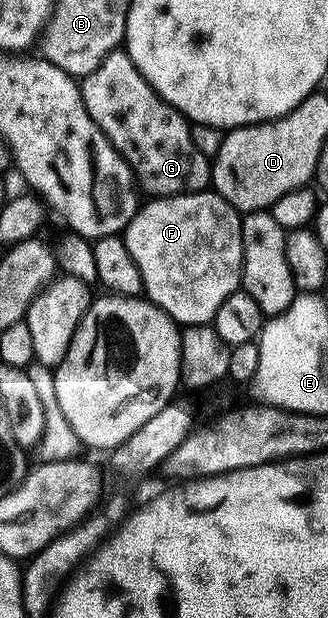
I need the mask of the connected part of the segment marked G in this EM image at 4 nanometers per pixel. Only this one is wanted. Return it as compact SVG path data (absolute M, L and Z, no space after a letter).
M117 48L113 50L112 53L107 54L102 60L102 64L98 64L98 68L94 68L94 72L90 72L83 78L82 85L80 86L80 94L84 97L84 106L88 109L88 117L91 118L93 127L95 127L99 133L104 135L105 139L110 143L110 146L112 142L111 149L119 154L120 157L132 167L134 171L135 185L139 187L143 193L145 190L145 192L148 193L148 196L170 198L173 194L199 194L209 189L212 180L212 167L210 165L210 160L202 152L198 152L198 148L194 148L192 128L189 119L185 118L180 111L171 106L169 102L166 101L162 95L160 95L160 93L146 81L146 79L144 79L140 69L132 63L132 58L123 49Z

